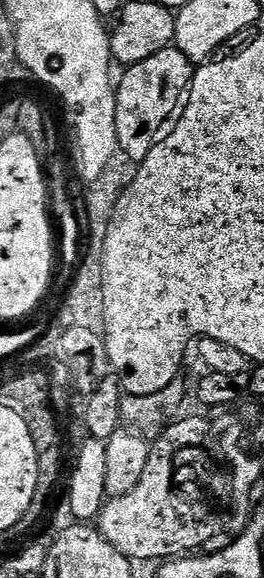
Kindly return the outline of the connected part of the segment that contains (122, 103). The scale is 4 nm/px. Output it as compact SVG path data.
M176 47L156 51L156 55L127 68L124 81L116 89L116 135L119 150L128 159L141 163L152 147L162 140L168 126L179 116L184 98L190 92L190 80L194 77L195 68L195 62L189 61Z

